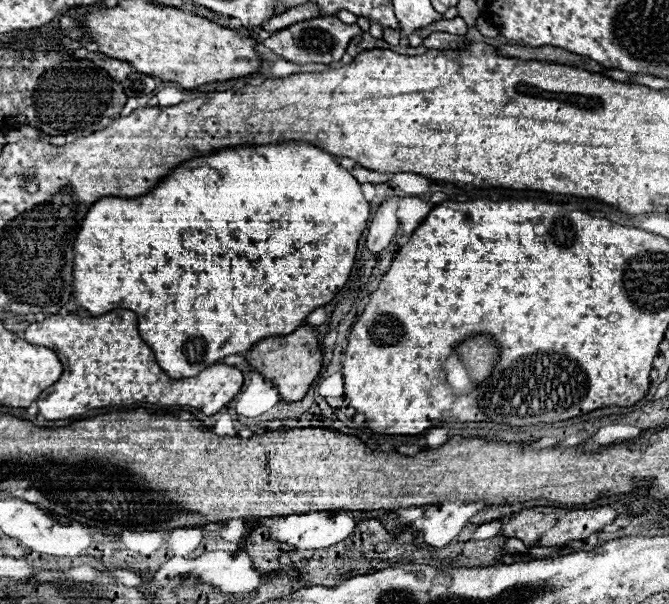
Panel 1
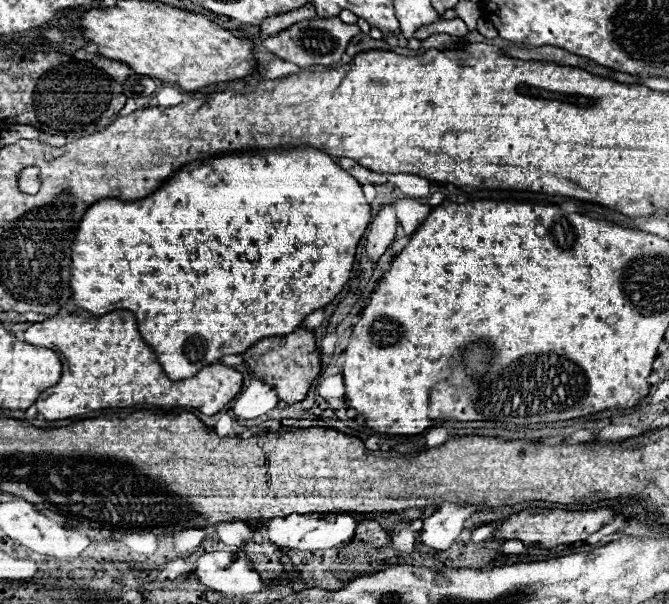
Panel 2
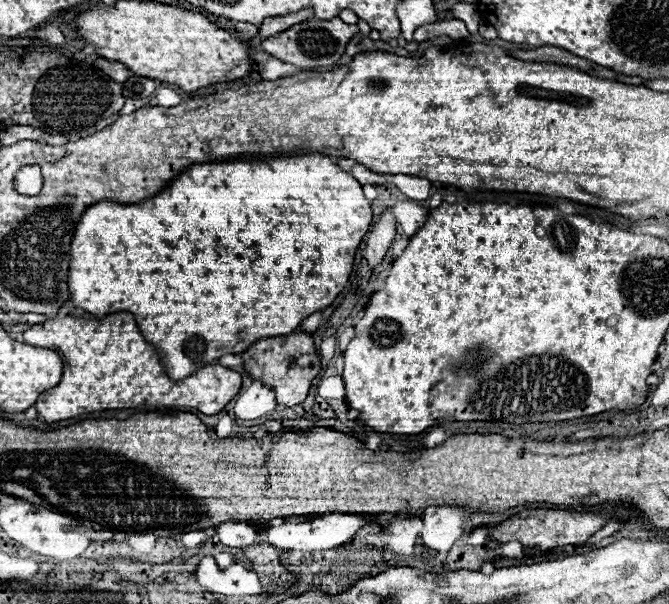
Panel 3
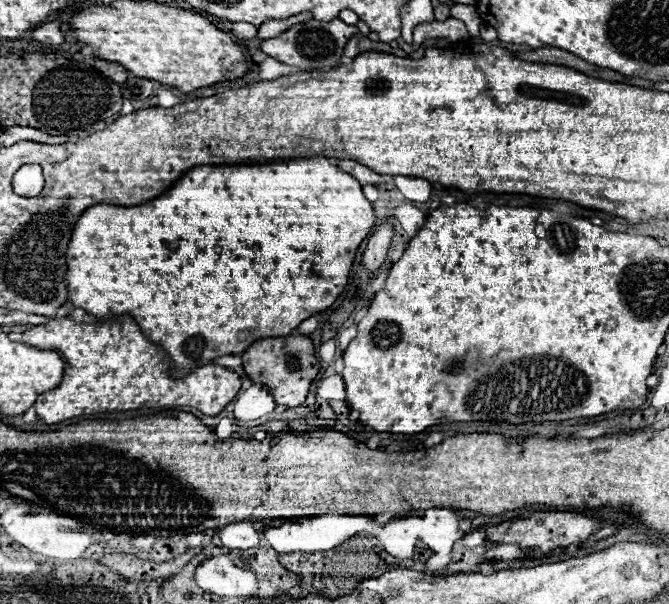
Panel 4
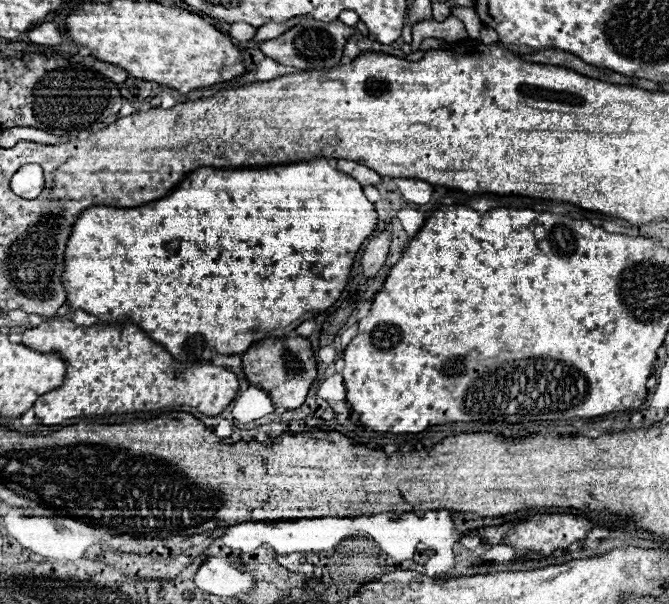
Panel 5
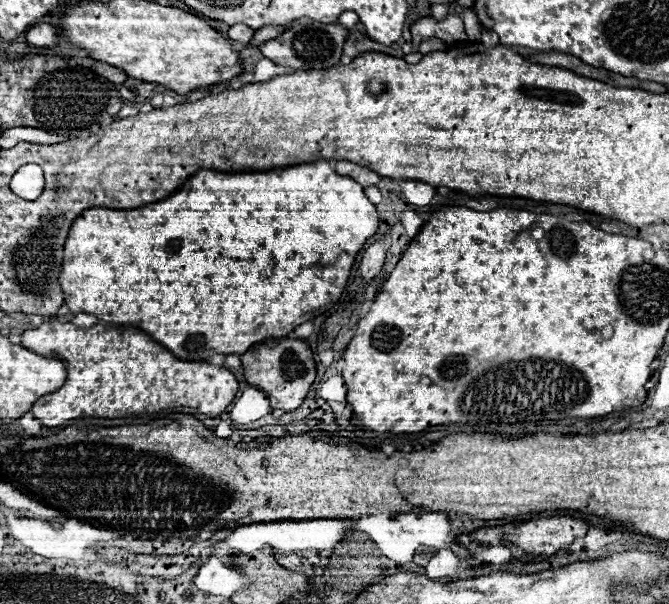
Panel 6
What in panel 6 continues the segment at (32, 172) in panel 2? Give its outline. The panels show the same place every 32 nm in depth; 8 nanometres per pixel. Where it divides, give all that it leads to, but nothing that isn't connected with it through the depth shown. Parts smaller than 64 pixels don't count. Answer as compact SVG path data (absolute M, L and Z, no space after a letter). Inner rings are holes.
M36 164L22 166L16 176L10 182L10 188L26 200L36 200L42 194L45 187L45 179L42 168Z

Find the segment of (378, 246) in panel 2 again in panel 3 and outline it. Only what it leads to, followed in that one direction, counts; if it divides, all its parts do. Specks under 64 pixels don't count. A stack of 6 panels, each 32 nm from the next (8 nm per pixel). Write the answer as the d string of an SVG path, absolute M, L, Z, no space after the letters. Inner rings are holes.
M386 208L380 218L372 224L368 236L366 236L366 252L364 258L368 260L368 264L372 268L376 268L380 264L380 260L384 258L388 246L392 244L396 236L396 218L392 208Z

